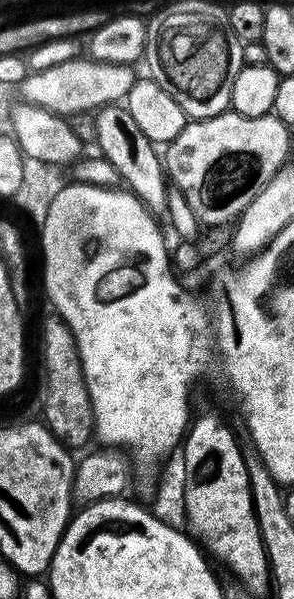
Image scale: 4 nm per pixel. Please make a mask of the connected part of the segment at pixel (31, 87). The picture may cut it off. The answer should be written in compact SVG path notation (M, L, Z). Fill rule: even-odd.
M76 58L59 63L43 71L30 73L18 83L24 103L53 111L60 116L74 116L79 113L96 111L99 106L111 106L124 101L137 81L132 65L113 65L97 62L91 58Z

